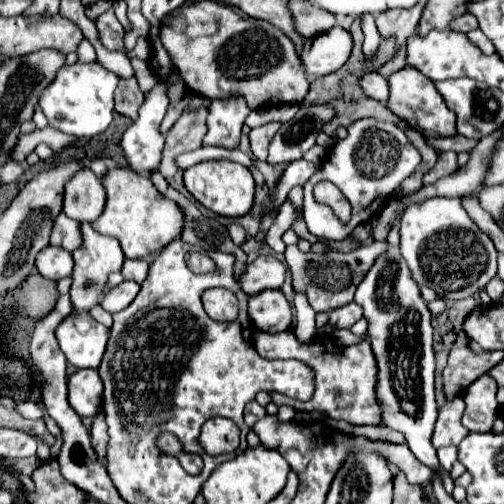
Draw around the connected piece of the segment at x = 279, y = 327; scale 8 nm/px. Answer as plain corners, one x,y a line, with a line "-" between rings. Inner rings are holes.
264,289
248,301
248,317
260,331
274,333
290,329
292,309
280,289

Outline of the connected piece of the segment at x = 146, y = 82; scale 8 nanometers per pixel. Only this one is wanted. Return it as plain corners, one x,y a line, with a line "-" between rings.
137,57
131,58
130,61
134,68
140,90
143,93
146,93
146,91
149,91
154,87
154,85
156,85
157,77
154,75
154,72
148,65
148,62

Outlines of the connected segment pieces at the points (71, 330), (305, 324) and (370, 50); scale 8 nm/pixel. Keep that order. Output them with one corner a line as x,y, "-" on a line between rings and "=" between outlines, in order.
90,313
70,315
56,329
56,339
70,365
76,369
98,369
106,351
110,331
94,321
=
296,293
296,327
294,333
302,343
310,343
316,337
316,311
308,305
308,299
302,293
=
362,15
360,19
362,19
362,31
364,31
364,55
372,61
372,57
376,57
374,53
378,51
378,45
380,45
380,35
376,31
372,15

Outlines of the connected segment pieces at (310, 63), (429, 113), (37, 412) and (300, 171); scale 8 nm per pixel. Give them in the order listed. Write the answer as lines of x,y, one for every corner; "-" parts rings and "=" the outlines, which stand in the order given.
340,25
318,35
318,39
306,41
306,51
302,51
302,63
310,77
324,77
338,71
350,57
352,37
=
404,67
402,71
396,71
390,79
390,99
388,109
406,119
416,131
420,131
426,137
450,137
456,133
456,115
446,107
442,95
436,91
434,81
430,81
426,75
422,75
414,67
=
26,401
26,403
18,403
16,405
16,411
26,417
26,419
38,419
38,421
44,421
44,411
34,403
34,401
=
304,159
290,163
288,169
284,171
282,179
278,181
278,187
276,187
276,201
278,201
278,205
286,201
288,191
290,191
292,187
304,185
304,183
316,173
316,169
318,169
316,163
308,163
308,161

